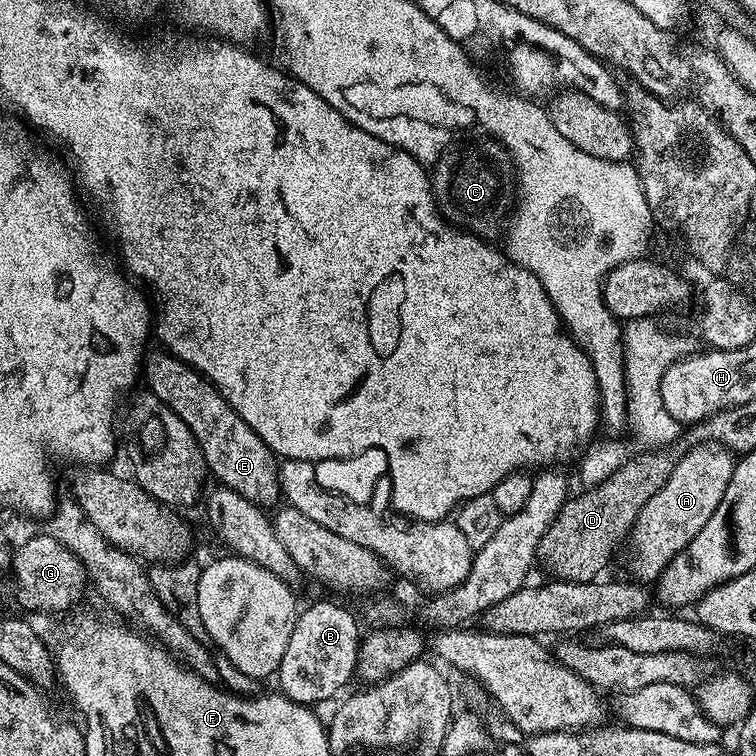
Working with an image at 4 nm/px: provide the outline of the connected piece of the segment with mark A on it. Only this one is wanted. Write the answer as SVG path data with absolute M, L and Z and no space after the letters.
M719 442L698 444L687 449L689 452L677 459L670 478L642 506L638 518L632 523L632 572L639 583L648 586L660 579L660 574L672 559L692 541L694 534L710 522L710 514L718 510L734 467L733 453Z

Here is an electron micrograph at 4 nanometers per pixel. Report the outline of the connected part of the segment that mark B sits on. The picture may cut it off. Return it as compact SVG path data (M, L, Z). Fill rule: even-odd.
M320 600L305 612L303 609L296 617L294 634L290 634L290 646L286 646L286 654L282 654L279 691L296 704L317 706L330 699L354 676L361 639L362 631L355 618L342 605L332 600Z

